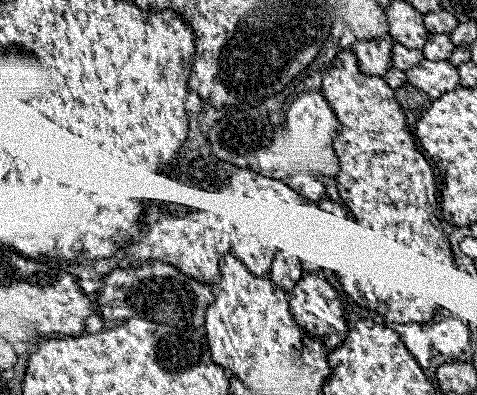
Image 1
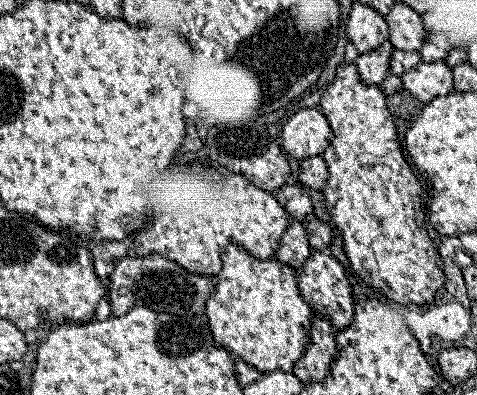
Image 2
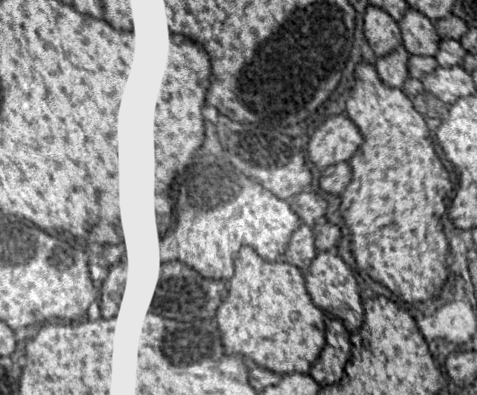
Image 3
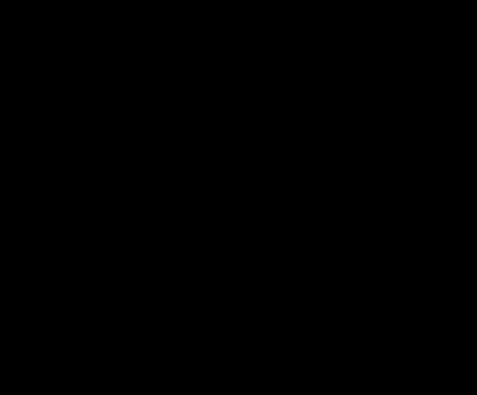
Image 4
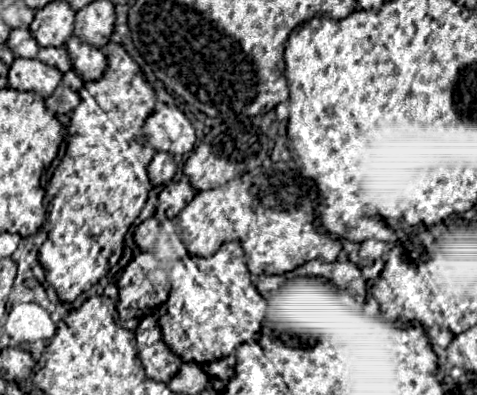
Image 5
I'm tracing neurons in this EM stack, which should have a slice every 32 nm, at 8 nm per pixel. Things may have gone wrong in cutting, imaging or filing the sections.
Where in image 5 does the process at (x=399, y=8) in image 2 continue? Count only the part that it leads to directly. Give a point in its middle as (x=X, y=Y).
(x=52, y=26)

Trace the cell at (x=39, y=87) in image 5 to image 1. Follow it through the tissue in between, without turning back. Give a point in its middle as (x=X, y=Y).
(x=434, y=77)

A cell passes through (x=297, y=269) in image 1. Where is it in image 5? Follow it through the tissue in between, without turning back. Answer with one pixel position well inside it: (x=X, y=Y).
(x=169, y=248)

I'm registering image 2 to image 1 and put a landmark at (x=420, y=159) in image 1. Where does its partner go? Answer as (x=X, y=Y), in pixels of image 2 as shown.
(x=406, y=171)

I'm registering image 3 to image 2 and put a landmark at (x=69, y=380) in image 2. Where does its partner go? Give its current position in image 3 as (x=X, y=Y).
(x=56, y=378)

